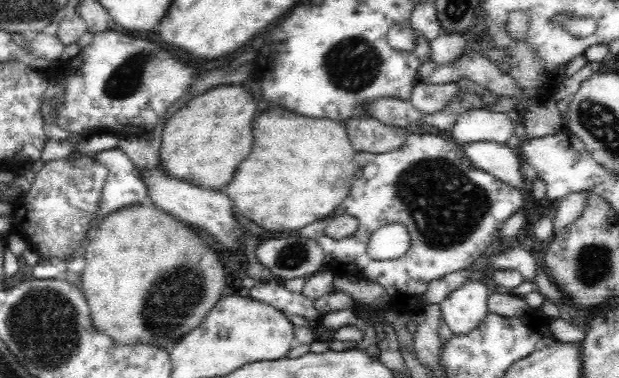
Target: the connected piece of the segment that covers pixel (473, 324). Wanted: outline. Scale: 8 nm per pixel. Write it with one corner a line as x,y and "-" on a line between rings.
478,280
468,281
448,294
441,305
442,319
454,336
467,336
481,325
490,313
487,306
489,288

